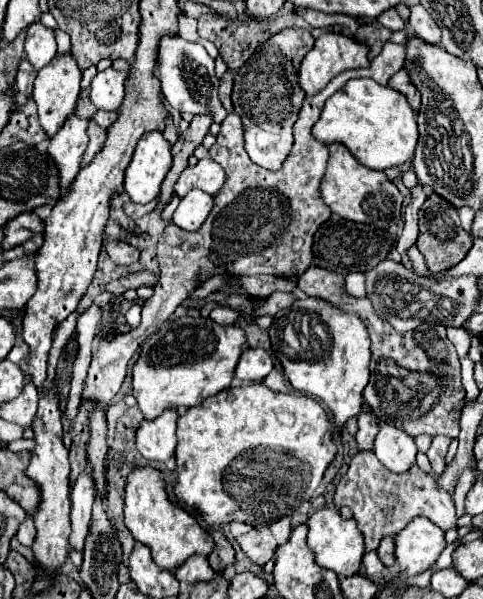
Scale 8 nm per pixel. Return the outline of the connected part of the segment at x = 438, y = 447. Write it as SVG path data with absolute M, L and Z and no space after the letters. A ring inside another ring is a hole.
M434 436L432 444L430 444L428 452L426 452L426 456L430 458L430 464L432 464L432 472L438 474L438 476L446 468L444 458L446 458L446 452L448 452L448 444L450 444L450 438L446 438L446 436Z

